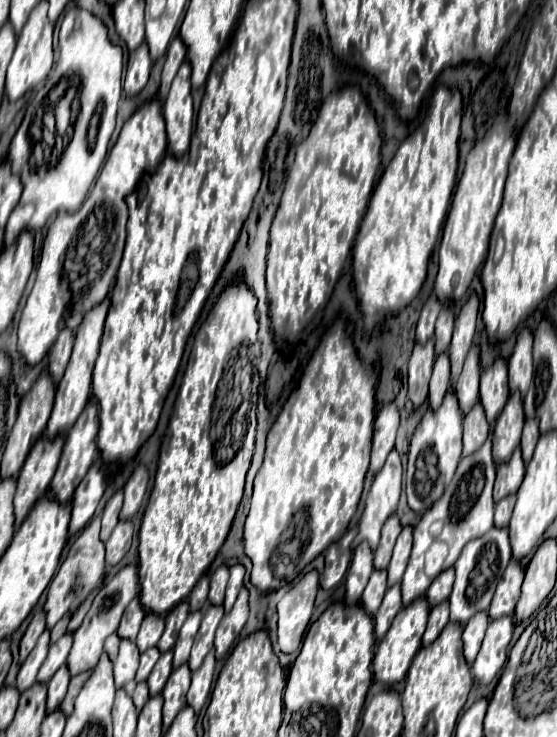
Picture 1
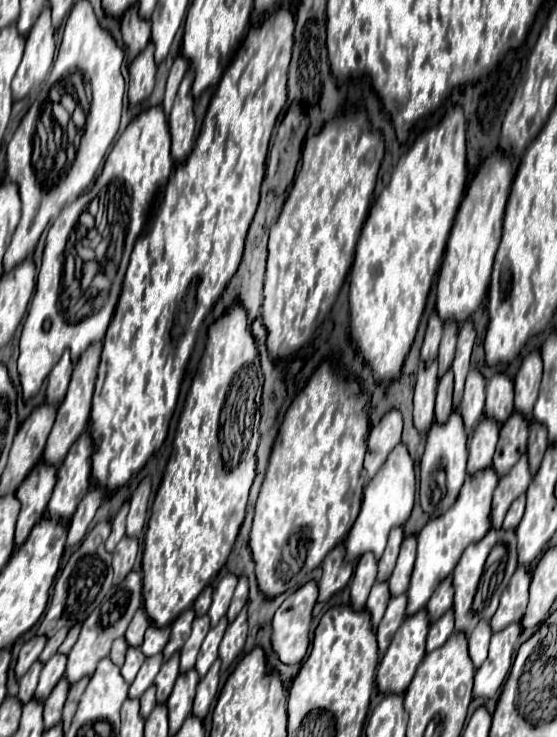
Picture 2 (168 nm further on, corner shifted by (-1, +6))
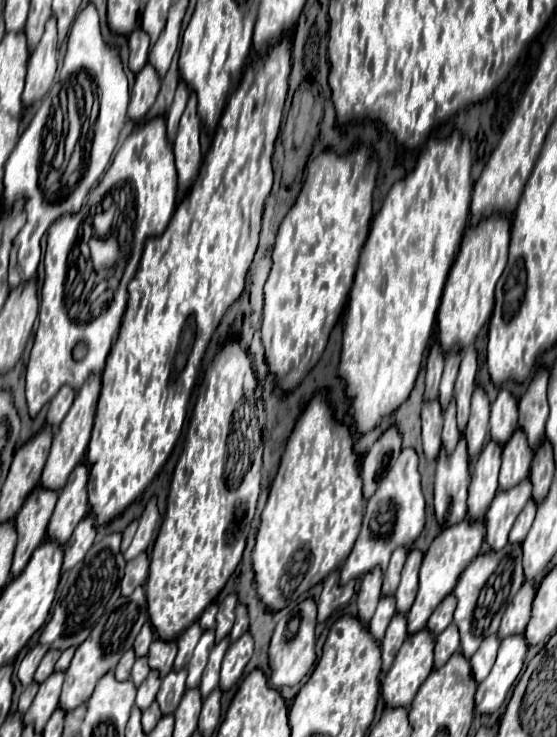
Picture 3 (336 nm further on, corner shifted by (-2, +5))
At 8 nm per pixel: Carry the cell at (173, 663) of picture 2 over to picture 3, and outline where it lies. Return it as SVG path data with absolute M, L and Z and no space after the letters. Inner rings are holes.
M179 669L179 671L171 671L167 673L167 677L161 679L161 689L157 693L157 703L161 707L161 713L173 713L181 701L181 695L185 691L185 677L187 671Z

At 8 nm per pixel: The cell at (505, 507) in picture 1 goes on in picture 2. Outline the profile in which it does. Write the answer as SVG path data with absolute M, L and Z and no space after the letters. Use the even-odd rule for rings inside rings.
M520 496L518 500L514 500L514 504L510 506L506 518L504 518L504 530L516 530L522 516L524 516L524 508L526 508L526 496Z

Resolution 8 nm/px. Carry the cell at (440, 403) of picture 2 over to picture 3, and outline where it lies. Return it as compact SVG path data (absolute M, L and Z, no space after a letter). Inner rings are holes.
M451 399L449 407L443 411L443 417L445 417L445 423L443 423L443 447L447 453L451 453L459 441L459 429L457 429L457 423L455 423L455 399Z

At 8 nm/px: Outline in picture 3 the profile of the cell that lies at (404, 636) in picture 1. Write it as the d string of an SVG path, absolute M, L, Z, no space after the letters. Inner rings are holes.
M421 629L419 633L413 633L407 637L407 641L403 641L403 649L399 649L395 657L395 665L391 665L391 669L387 671L381 683L381 695L389 707L409 707L411 705L419 685L427 679L427 675L433 669L433 645L435 645L435 637L431 637L427 629Z

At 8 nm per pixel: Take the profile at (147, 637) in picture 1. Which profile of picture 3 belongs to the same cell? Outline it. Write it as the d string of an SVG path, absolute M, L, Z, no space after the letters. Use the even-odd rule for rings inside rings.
M157 637L149 649L149 667L157 669L159 675L165 677L173 667L175 655L177 655L177 643L175 641L163 641Z

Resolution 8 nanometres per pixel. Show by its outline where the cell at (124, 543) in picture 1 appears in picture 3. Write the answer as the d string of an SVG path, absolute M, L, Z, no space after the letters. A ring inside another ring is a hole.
M145 553L135 557L135 561L127 561L125 575L121 579L121 593L131 595L137 585L143 585L147 579L147 571L149 571L149 559Z

